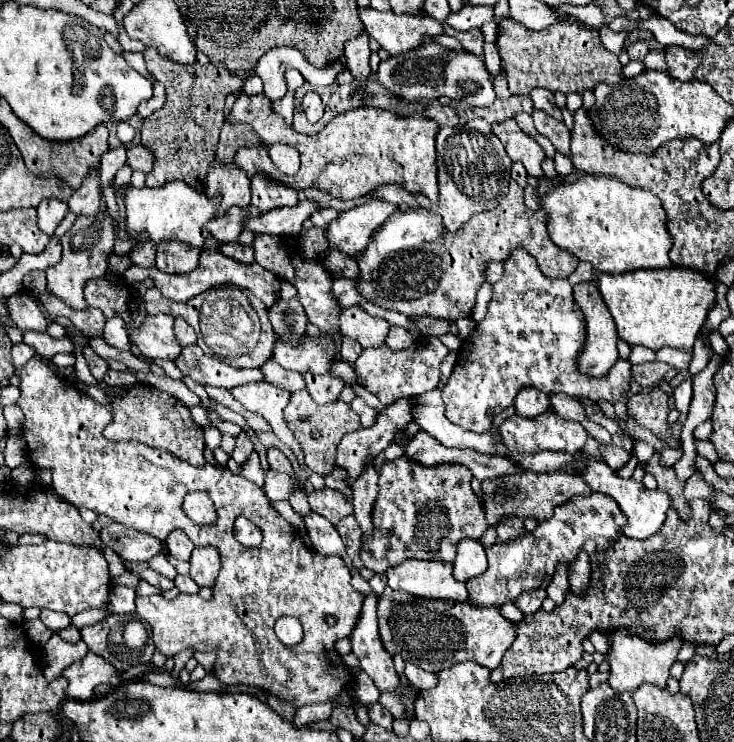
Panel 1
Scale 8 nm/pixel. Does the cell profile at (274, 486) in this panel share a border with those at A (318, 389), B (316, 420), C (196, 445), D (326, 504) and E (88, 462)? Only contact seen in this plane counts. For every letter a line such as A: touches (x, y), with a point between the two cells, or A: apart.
A: apart
B: apart
C: apart
D: apart
E: touches (264, 494)

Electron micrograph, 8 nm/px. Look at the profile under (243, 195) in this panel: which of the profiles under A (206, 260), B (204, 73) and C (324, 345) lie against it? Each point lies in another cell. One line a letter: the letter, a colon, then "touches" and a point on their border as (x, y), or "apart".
A: apart
B: touches (206, 173)
C: apart

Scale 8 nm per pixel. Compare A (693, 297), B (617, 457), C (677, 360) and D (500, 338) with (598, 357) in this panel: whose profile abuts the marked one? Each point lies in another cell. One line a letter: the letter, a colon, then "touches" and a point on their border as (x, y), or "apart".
A: touches (607, 308)
B: apart
C: apart
D: touches (584, 341)

